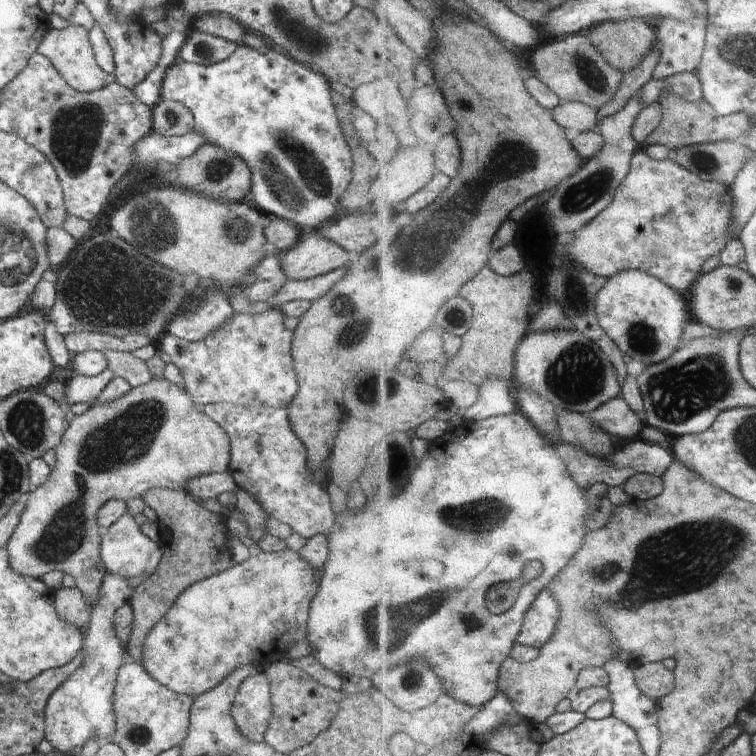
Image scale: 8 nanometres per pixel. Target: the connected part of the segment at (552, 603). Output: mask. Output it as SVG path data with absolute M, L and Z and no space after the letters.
M550 589L544 590L536 600L527 615L528 622L523 626L524 634L520 633L522 644L546 646L555 637L558 620L561 618L561 608Z

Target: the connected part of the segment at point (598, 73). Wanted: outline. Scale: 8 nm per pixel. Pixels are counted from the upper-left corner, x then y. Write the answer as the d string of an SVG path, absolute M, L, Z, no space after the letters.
M586 33L568 35L554 42L550 42L550 39L543 41L529 53L529 57L532 68L536 66L534 72L538 72L540 78L560 95L562 102L583 102L600 110L614 100L625 80L625 73L608 63Z

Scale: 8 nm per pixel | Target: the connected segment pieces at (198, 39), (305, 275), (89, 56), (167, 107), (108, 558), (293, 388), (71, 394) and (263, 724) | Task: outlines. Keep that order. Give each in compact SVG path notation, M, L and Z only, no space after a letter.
M192 28L186 34L178 59L208 66L226 60L236 49L236 43Z
M302 231L296 244L278 256L287 280L306 280L346 267L352 257L318 231Z
M68 25L63 29L48 29L38 45L37 52L48 57L61 77L77 91L92 92L117 81L113 74L104 72L98 66L89 41L89 30L83 26Z
M162 99L151 107L153 130L165 137L179 137L195 130L195 118L184 104Z
M130 514L122 515L122 518L102 531L100 552L107 570L123 576L126 580L145 573L150 576L156 570L163 555L159 543L150 540Z
M269 308L266 312L262 314L248 314L248 313L234 313L235 315L228 319L225 323L222 323L213 333L210 333L208 336L205 336L202 340L190 342L177 336L171 335L168 332L164 332L157 343L158 352L164 352L170 356L170 362L180 370L182 378L184 379L184 388L192 400L192 402L202 408L207 404L214 403L232 403L235 405L242 406L253 406L257 407L260 405L266 405L269 407L287 407L290 404L290 401L296 396L298 392L298 381L297 374L293 367L293 358L290 354L291 351L291 342L293 340L293 332L289 331L283 323L283 314L280 313L277 309Z
M108 368L95 377L77 375L65 385L63 404L69 407L76 402L95 401L114 377L116 377L114 372Z
M261 669L247 676L233 698L231 715L236 728L250 742L261 743L272 718L271 686Z

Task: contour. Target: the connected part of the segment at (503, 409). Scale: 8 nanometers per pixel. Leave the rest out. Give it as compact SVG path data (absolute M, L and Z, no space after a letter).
M500 379L487 380L480 390L480 402L468 410L468 418L486 420L498 414L512 414L516 404L510 394L510 382Z

